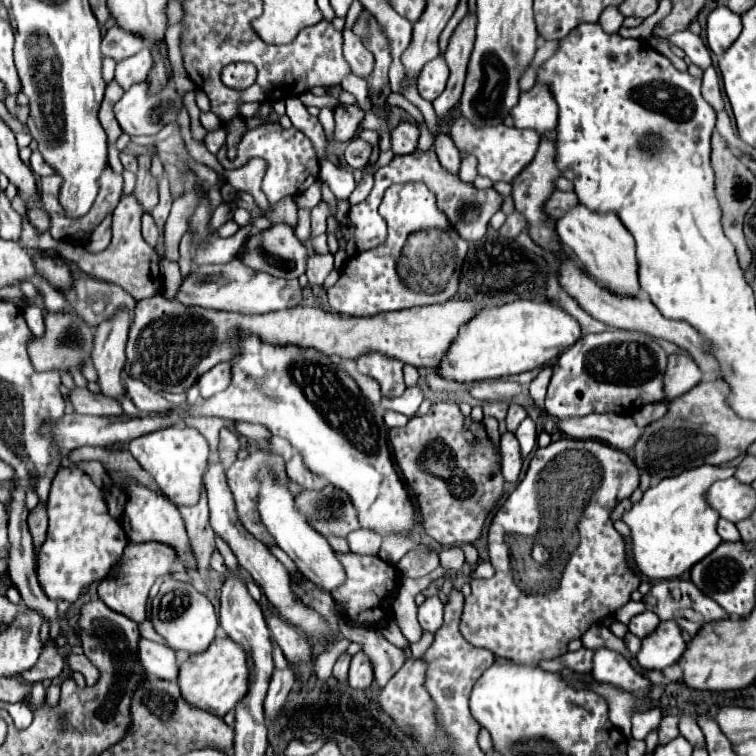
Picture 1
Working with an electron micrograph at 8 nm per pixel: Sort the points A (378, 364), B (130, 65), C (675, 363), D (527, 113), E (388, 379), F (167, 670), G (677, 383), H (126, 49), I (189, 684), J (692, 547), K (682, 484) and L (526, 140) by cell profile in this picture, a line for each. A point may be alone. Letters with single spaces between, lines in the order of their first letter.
A E
B
C G
D
F
H
I
J K
L

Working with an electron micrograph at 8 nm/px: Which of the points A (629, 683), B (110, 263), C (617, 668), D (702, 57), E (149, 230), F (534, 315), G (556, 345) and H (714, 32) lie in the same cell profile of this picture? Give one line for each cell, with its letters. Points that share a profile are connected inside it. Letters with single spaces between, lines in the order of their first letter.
A C
B
D
E
F G
H

